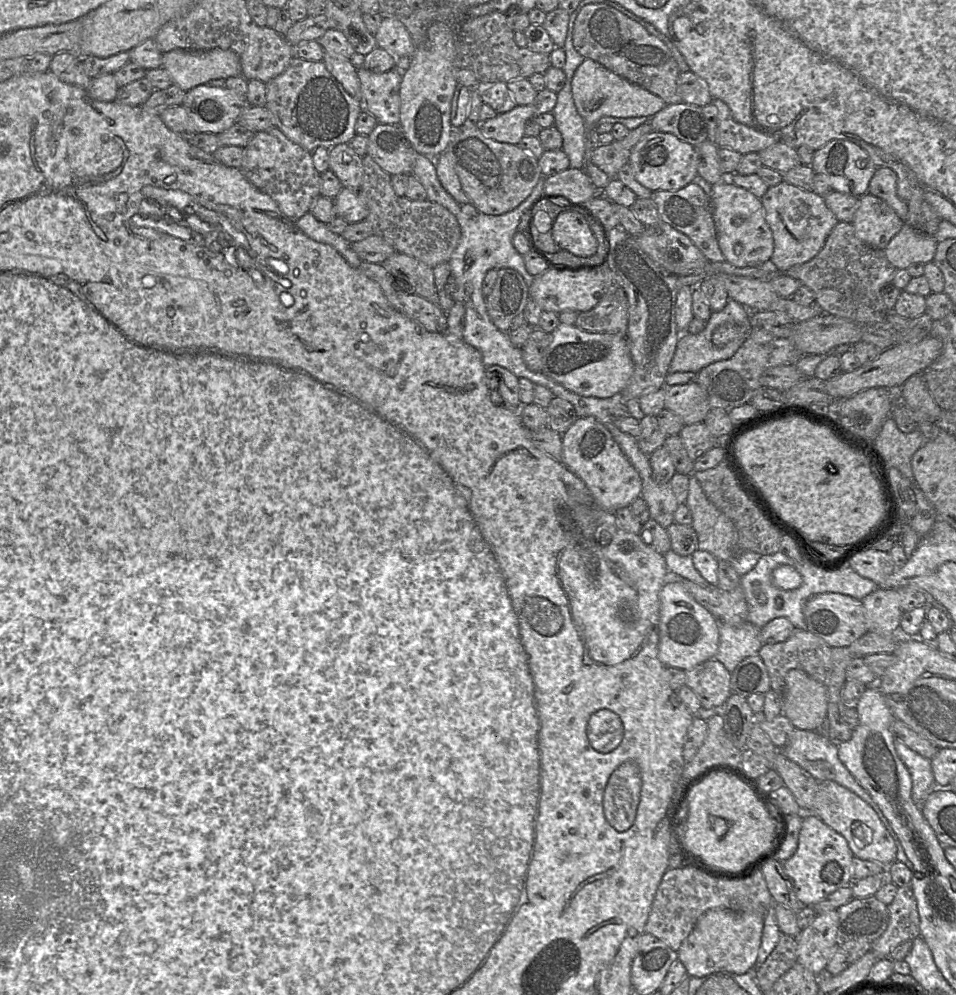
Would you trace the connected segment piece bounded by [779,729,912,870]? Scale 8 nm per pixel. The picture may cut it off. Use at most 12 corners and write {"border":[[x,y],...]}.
{"border":[[794,729],[779,750],[817,781],[834,781],[872,807],[894,839],[896,860],[912,870],[895,831],[839,759],[837,742]]}

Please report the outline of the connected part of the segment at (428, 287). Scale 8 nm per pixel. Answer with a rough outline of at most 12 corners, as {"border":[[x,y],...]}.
{"border":[[394,252],[381,264],[399,288],[437,304],[433,268]]}

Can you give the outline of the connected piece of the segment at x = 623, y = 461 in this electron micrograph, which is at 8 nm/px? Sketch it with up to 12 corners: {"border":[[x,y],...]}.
{"border":[[581,417],[562,435],[562,463],[598,506],[642,493],[611,433]]}

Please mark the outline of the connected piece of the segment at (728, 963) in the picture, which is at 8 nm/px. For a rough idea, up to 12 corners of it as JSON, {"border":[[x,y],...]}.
{"border":[[706,911],[677,951],[690,977],[756,967],[763,914]]}

